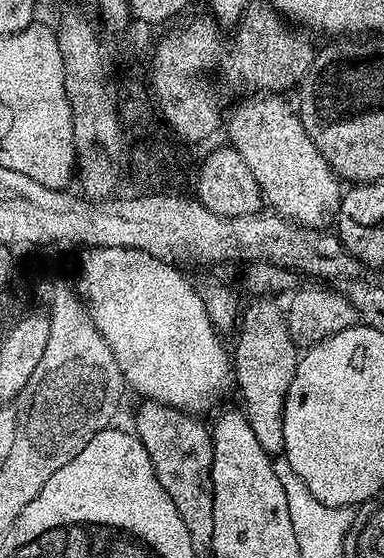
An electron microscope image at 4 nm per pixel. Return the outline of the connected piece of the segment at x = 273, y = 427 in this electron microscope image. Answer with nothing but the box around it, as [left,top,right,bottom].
[232,298,300,454]

